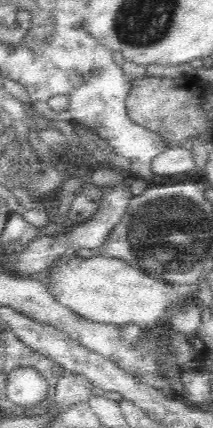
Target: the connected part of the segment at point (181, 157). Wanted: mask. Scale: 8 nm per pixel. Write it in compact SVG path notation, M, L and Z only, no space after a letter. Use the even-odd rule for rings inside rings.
M190 146L166 147L152 160L152 173L170 176L196 169Z

